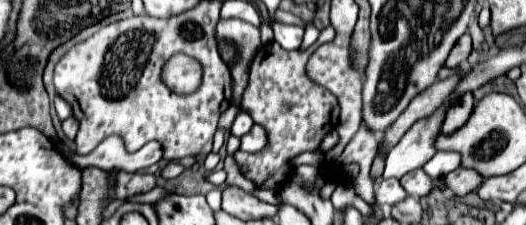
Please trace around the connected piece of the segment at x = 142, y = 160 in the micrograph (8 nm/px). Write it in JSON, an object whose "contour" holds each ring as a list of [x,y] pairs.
{"contour":[[[110,135],[106,137],[94,151],[88,155],[78,155],[78,153],[66,153],[66,161],[72,167],[86,169],[86,167],[98,167],[104,171],[110,169],[122,169],[128,173],[136,173],[140,169],[146,169],[162,159],[162,145],[160,143],[146,143],[142,151],[128,153],[124,149],[124,141],[120,135]]]}

